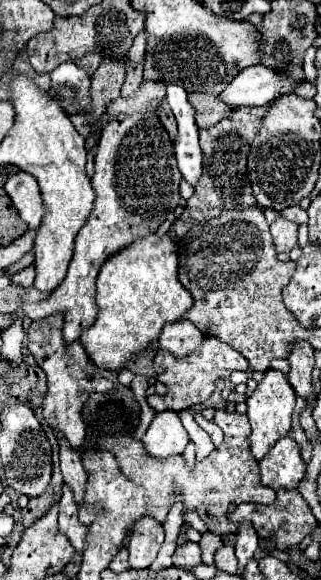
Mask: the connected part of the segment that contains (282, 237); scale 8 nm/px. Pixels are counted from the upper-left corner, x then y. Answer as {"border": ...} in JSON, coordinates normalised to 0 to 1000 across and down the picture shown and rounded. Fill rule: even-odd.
{"border":[[[869,367],[863,378],[844,384],[844,405],[850,405],[857,429],[869,436],[882,433],[900,436],[925,422],[925,384],[907,384],[894,374]]]}

